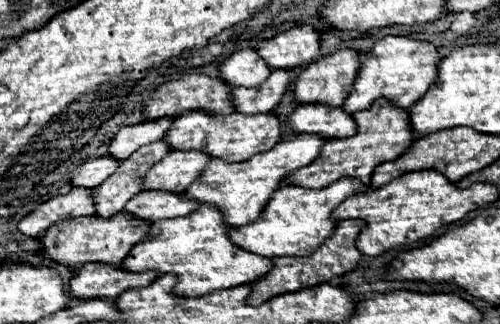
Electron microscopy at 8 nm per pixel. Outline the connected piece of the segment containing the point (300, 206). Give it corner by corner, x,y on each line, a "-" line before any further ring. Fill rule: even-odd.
340,178
320,190
310,190
296,184
284,184
274,192
274,196
270,198
260,218
256,222
250,222
242,228
232,230
230,238
234,240
234,244
244,246
244,250
250,250
254,254
268,256
268,258
310,256
334,232
334,226
336,226
336,220
332,218
334,208
354,194
364,194
364,190
374,190
374,188
354,178

